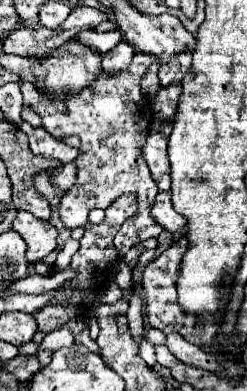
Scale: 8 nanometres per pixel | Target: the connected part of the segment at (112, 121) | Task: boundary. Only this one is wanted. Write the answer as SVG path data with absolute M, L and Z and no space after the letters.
M136 52L126 72L118 76L100 74L94 88L86 88L78 96L66 96L64 102L60 98L52 100L40 94L30 82L22 82L24 106L32 108L42 118L44 128L52 136L60 138L76 134L82 140L76 164L76 184L64 194L58 206L60 220L66 228L84 228L88 226L88 212L92 208L106 208L122 194L136 194L138 214L122 224L120 232L116 234L114 246L118 256L124 256L132 246L148 238L158 238L158 234L162 232L162 228L156 226L154 218L150 216L150 206L158 194L158 188L142 156L142 146L148 138L148 128L152 124L152 110L148 98L142 94L140 82L152 62L156 62L156 58Z

